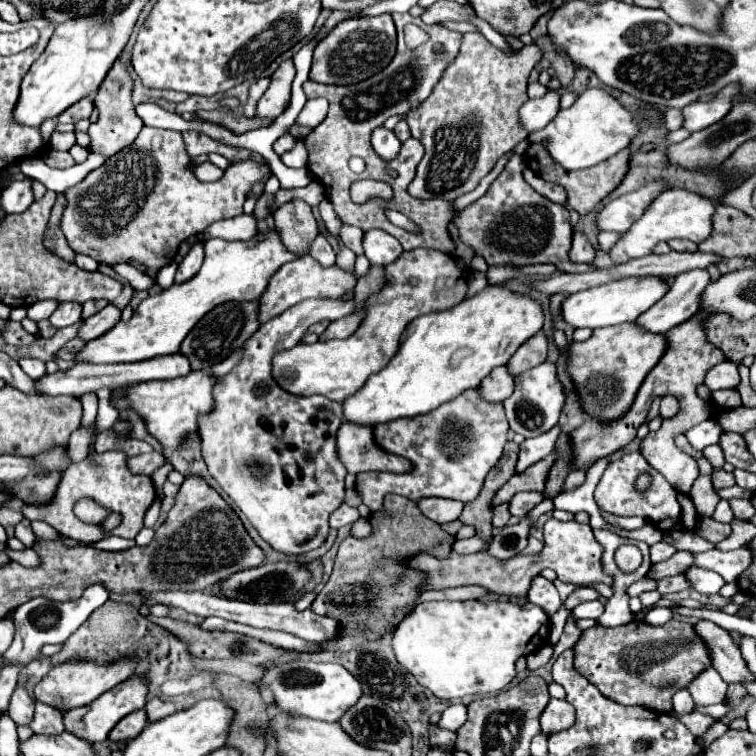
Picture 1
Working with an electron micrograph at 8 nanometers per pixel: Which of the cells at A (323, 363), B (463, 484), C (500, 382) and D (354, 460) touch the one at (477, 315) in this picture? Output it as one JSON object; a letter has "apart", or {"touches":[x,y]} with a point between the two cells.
{"A":{"touches":[398,346]},"B":{"touches":[430,410]},"C":{"touches":[489,373]},"D":{"touches":[357,423]}}

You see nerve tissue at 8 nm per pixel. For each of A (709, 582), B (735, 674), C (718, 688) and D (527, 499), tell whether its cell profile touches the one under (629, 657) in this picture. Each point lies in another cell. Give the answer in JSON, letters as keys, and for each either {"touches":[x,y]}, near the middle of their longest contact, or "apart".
{"A":"apart","B":{"touches":[704,645]},"C":{"touches":[698,674]},"D":"apart"}

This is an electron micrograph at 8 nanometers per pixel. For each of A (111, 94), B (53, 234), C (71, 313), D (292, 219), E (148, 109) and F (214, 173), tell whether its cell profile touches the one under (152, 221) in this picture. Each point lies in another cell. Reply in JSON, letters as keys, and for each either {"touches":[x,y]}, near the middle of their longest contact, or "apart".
{"A":{"touches":[128,144]},"B":{"touches":[61,217]},"C":"apart","D":"apart","E":{"touches":[163,127]},"F":{"touches":[207,181]}}

